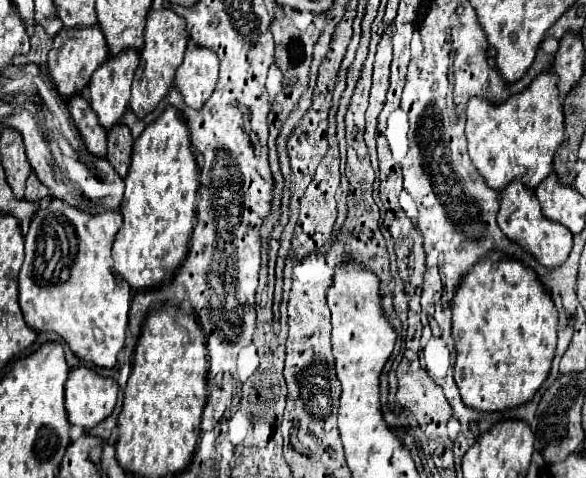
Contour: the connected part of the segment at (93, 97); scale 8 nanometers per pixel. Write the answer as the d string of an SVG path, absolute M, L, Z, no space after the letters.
M127 49L117 57L109 57L89 81L89 101L105 129L113 129L129 103L131 83L139 65L139 53Z

